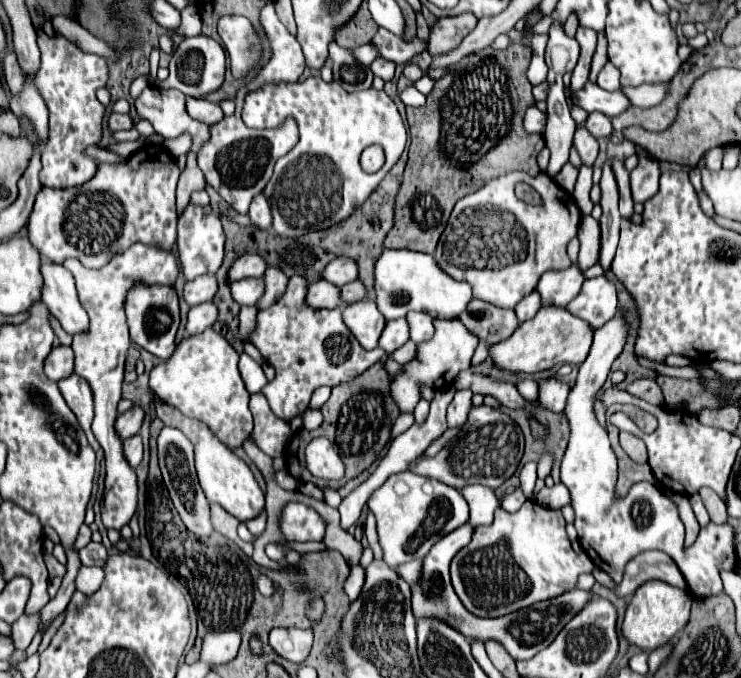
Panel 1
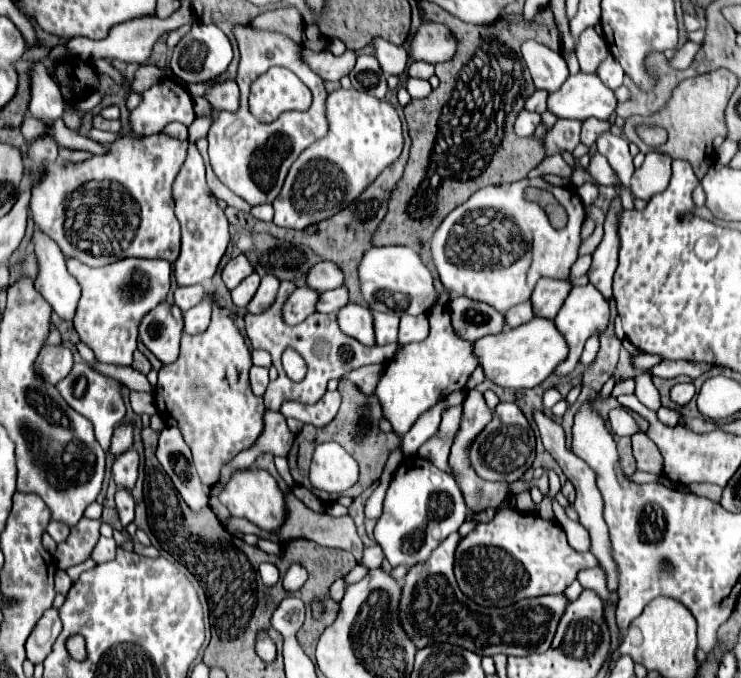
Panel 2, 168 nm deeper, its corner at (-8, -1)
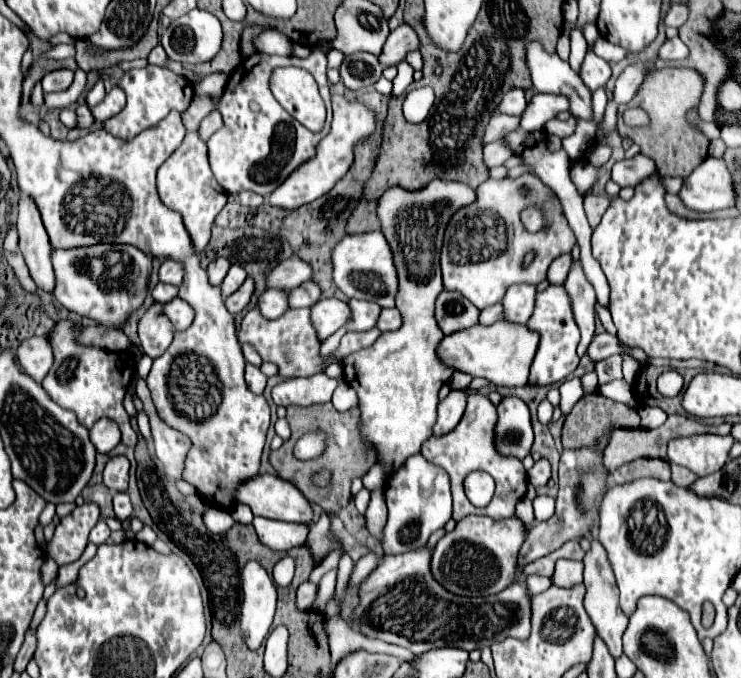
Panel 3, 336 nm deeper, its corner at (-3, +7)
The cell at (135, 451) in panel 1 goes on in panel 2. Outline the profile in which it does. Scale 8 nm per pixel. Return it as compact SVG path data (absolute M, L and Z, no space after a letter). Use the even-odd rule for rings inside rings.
M132 447L126 453L118 455L112 467L112 479L120 489L132 489L138 477L138 451Z

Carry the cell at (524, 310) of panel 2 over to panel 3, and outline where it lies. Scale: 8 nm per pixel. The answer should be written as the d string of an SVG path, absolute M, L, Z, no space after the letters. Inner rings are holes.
M497 303L497 305L491 305L491 307L487 307L487 309L481 311L479 323L481 323L481 325L491 325L491 323L503 319L503 317L505 317L505 313L503 313L503 305Z

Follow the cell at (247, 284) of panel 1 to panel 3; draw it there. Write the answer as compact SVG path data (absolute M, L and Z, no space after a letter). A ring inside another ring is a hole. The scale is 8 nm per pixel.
M231 265L231 269L229 269L227 277L225 277L223 285L221 285L221 289L223 289L223 297L229 297L231 293L235 293L235 291L243 285L243 281L245 281L245 279L247 279L245 269L243 269L243 267L239 267L239 265Z

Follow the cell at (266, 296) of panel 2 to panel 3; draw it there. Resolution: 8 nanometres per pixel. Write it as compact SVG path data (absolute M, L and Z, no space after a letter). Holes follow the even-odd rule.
M247 277L245 283L243 283L231 297L227 297L225 307L229 309L229 313L235 315L235 313L243 311L243 309L249 305L249 301L251 301L253 291L255 291L255 281L253 281L253 277Z

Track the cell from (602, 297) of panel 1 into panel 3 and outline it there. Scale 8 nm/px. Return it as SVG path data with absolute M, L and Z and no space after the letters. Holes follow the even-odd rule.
M549 285L545 291L537 293L535 313L531 315L527 325L529 325L529 329L539 331L539 335L541 335L539 349L537 349L537 355L531 365L529 381L533 385L553 385L553 383L567 379L579 365L579 355L575 351L579 345L579 327L575 325L571 297L567 295L563 285Z

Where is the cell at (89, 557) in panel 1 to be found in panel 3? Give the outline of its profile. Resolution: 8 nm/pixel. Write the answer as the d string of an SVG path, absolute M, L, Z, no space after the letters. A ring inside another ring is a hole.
M101 519L101 521L93 527L93 531L91 531L91 543L101 545L101 543L105 543L105 541L109 539L109 535L111 535L111 531L109 531L109 527L105 525L105 521Z

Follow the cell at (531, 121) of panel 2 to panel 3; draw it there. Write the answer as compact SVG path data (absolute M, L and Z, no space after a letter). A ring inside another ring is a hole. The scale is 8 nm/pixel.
M493 113L487 129L485 129L485 143L491 143L495 139L501 139L505 137L507 133L515 131L515 127L519 127L519 119L521 117L515 117L515 115L505 115L505 113Z

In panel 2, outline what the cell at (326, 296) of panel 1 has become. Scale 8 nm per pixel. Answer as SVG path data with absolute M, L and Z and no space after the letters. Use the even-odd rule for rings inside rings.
M300 287L294 289L292 295L286 299L284 307L282 307L282 319L288 325L298 325L302 323L308 315L312 315L316 311L316 301L318 295L314 289L310 287Z

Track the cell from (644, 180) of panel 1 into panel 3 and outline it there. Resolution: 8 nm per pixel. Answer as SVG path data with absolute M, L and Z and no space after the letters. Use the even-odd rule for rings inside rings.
M637 153L635 157L623 159L613 165L613 181L619 187L637 187L641 181L645 181L653 173L657 173L655 161L651 161L651 157L643 153Z

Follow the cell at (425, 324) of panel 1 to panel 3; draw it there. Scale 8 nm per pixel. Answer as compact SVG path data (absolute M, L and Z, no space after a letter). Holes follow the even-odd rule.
M397 307L381 311L377 329L381 329L381 331L397 331L397 329L401 329L401 325L403 325L403 317L401 317Z

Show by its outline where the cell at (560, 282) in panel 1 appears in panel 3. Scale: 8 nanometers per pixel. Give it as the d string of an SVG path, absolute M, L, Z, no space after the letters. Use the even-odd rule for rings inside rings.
M527 283L511 285L503 297L505 319L515 323L527 323L535 309L535 295L537 295L537 285L527 285Z

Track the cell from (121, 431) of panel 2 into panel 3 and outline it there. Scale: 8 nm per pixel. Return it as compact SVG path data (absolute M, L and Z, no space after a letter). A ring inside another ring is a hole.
M111 419L97 421L91 427L89 433L91 433L91 443L95 445L95 449L99 453L109 453L109 451L113 451L121 443L119 425L115 421L111 421Z

